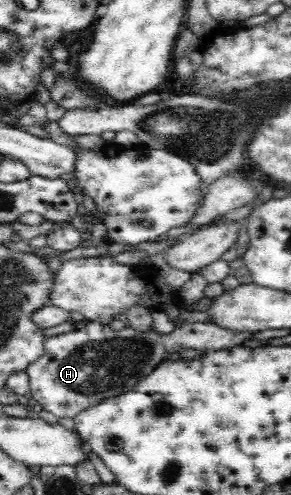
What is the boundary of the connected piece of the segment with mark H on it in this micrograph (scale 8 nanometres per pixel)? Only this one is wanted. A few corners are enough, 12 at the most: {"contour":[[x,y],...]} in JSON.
{"contour":[[88,321],[45,338],[32,401],[58,419],[134,389],[170,353],[238,346],[210,322],[171,333]]}

